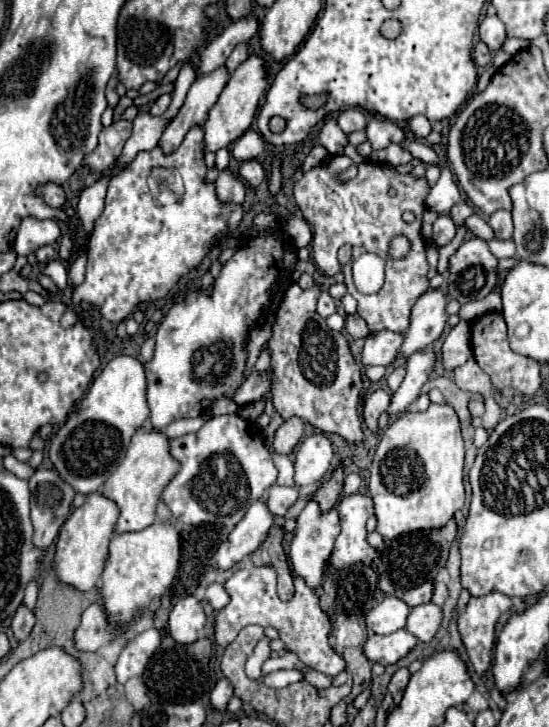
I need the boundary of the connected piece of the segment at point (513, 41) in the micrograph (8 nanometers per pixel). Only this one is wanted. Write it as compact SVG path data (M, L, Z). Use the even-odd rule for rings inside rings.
M508 38L508 40L502 44L502 48L500 48L500 50L508 52L510 56L514 56L516 52L524 50L526 46L528 46L528 42L526 42L526 40L522 40L522 38Z

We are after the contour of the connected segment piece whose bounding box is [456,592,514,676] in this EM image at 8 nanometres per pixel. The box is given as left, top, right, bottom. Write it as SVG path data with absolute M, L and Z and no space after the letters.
M486 594L486 596L478 596L478 598L470 598L470 602L466 604L466 608L458 614L458 632L462 636L462 644L464 650L474 666L474 670L480 676L486 676L490 666L492 666L492 658L494 658L494 640L496 640L496 622L498 618L508 612L514 606L514 602L504 596L504 594Z

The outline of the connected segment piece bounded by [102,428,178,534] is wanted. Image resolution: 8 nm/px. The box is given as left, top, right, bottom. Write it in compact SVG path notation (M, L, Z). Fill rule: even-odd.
M140 428L134 434L130 448L128 448L124 460L120 462L118 470L102 486L102 494L106 498L114 500L120 508L120 516L114 526L114 534L138 532L138 530L144 530L150 524L154 524L156 502L158 502L162 490L166 488L166 482L170 482L170 478L174 476L174 470L178 470L178 466L174 466L174 458L170 458L170 442L164 436L164 432L154 434L154 430L150 430L150 428Z

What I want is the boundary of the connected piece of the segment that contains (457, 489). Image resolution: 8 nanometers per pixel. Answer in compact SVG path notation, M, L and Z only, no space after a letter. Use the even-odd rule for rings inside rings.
M430 404L424 412L406 412L404 416L392 420L392 424L384 430L382 440L376 448L368 490L374 500L374 514L378 520L376 530L384 538L396 538L398 534L410 530L430 530L444 526L456 510L464 506L464 484L462 484L462 468L464 468L464 440L460 434L460 422L450 404Z

